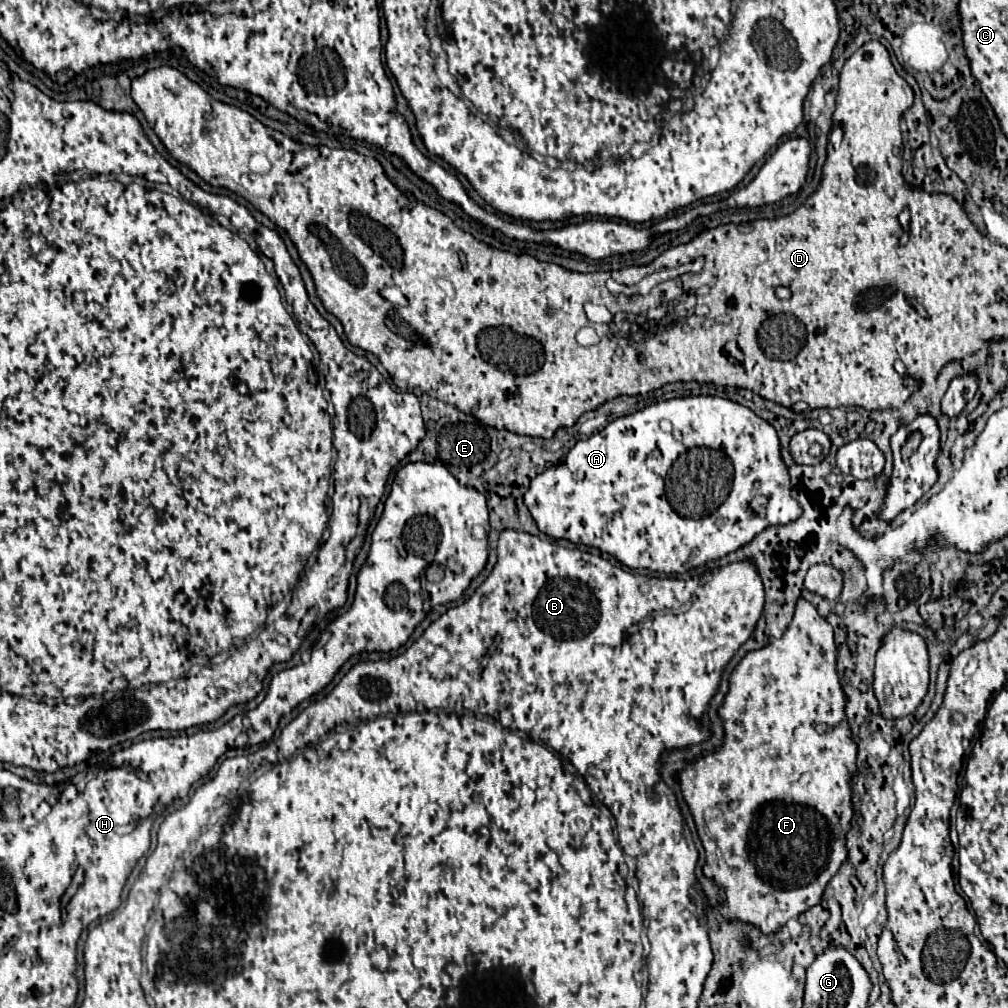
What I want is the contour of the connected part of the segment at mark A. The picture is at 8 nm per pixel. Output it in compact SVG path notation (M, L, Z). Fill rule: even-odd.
M699 395L699 397L679 397L679 399L653 403L645 409L639 409L631 415L625 415L625 417L619 417L619 419L611 421L603 431L591 435L589 439L577 441L577 445L567 453L563 463L549 467L547 471L539 473L531 481L531 487L525 493L525 505L531 511L539 531L543 531L545 535L549 535L553 539L569 539L573 543L583 543L587 547L597 547L597 549L609 553L611 557L619 559L623 565L627 565L631 569L651 569L651 571L665 571L665 573L685 573L687 569L693 569L693 567L705 565L709 561L715 561L715 559L743 547L745 543L749 543L765 527L795 521L803 513L799 503L791 497L789 471L787 471L787 465L783 463L783 457L781 457L781 443L779 443L775 427L769 425L765 419L757 417L751 409L747 409L747 407L735 403L735 401L721 399L721 397L703 397L703 395ZM757 495L769 495L765 517L761 517L751 507L751 501Z

